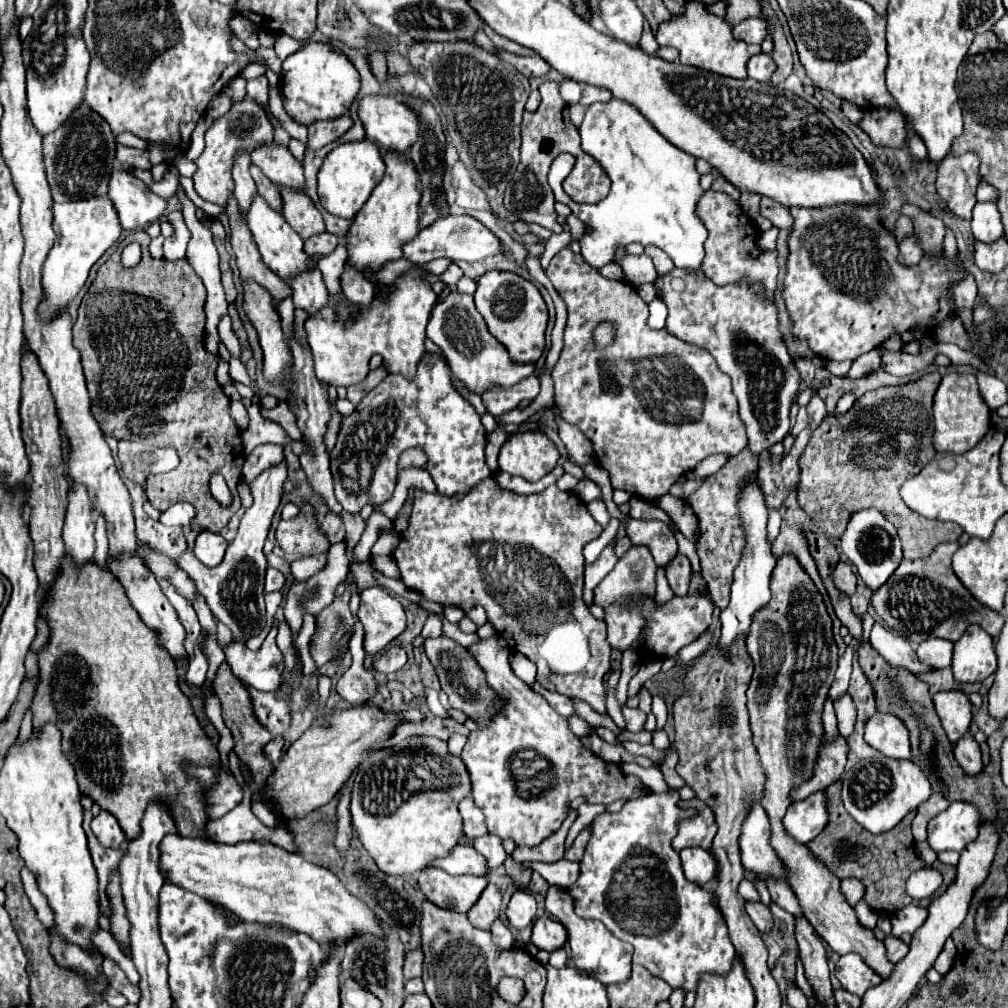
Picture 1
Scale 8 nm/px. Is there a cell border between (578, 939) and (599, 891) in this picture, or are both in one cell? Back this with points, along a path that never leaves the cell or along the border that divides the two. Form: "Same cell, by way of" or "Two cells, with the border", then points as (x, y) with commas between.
Two cells, with the border (567, 888), (567, 891), (574, 897), (575, 911), (579, 917), (601, 921), (615, 937), (632, 945), (632, 948), (634, 948), (632, 964)

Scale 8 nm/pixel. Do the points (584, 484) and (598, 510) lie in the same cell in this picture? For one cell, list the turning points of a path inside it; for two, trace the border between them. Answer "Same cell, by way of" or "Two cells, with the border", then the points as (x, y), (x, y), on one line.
Two cells, with the border (587, 504), (592, 503), (596, 500), (604, 501)

